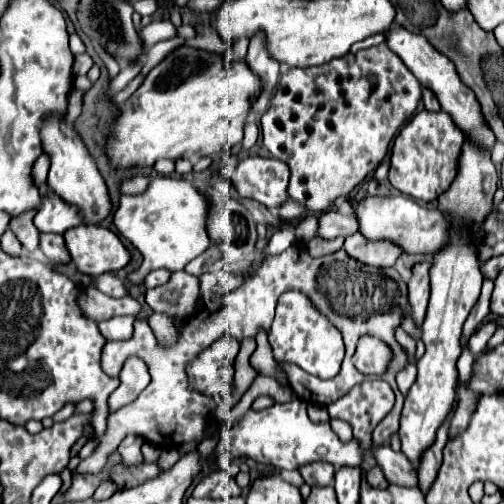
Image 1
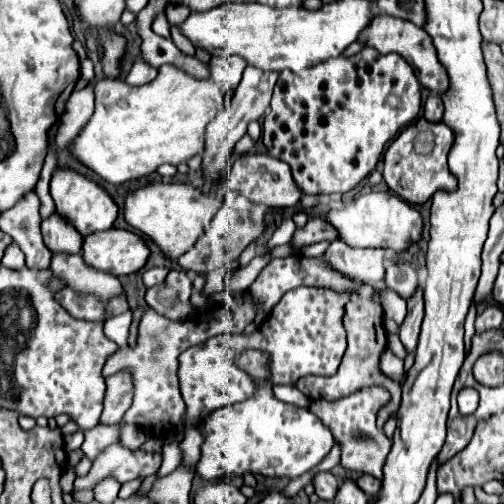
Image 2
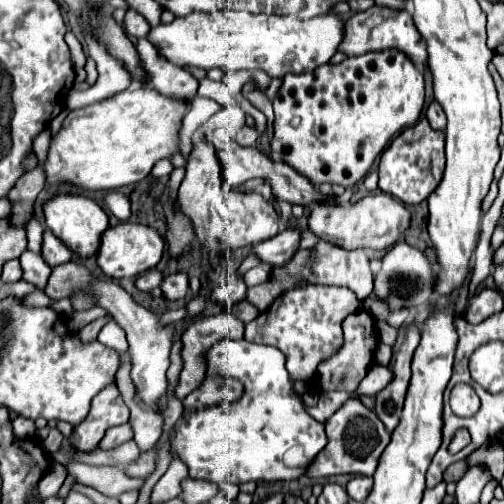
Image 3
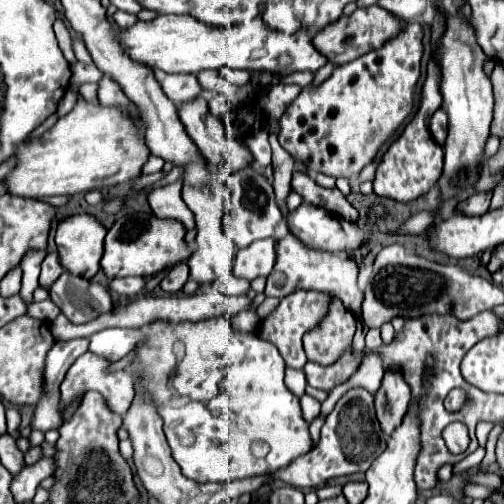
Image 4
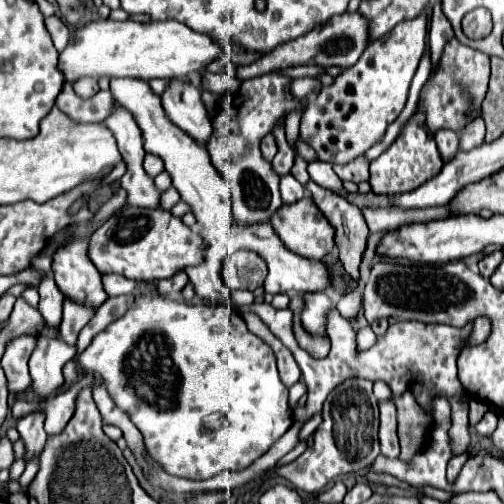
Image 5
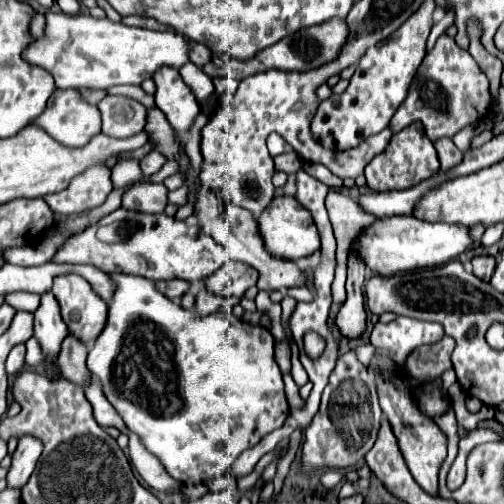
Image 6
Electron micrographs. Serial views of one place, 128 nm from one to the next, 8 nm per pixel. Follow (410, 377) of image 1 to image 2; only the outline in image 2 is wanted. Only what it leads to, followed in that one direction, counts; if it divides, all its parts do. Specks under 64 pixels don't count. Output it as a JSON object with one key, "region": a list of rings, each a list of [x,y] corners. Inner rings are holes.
{"region":[[[388,348],[382,352],[380,356],[380,370],[384,374],[388,374],[392,380],[396,378],[404,378],[404,360],[398,358],[396,354],[392,354]]]}

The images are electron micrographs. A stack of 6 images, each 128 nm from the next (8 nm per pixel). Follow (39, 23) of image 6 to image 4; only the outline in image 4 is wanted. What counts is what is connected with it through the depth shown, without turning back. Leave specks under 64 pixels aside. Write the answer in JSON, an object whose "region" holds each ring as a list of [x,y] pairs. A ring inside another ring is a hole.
{"region":[[[60,18],[54,22],[54,34],[56,34],[58,46],[60,46],[62,54],[64,54],[64,58],[66,58],[70,64],[74,64],[74,62],[76,62],[76,56],[74,56],[74,50],[72,50],[72,38],[70,38],[68,28],[64,26],[64,22],[62,22]]]}

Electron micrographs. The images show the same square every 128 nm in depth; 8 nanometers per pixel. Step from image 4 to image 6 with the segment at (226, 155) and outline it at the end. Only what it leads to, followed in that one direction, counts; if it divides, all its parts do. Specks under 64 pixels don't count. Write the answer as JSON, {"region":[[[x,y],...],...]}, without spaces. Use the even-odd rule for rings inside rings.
{"region":[[[160,68],[152,76],[156,84],[156,106],[166,114],[170,126],[178,132],[188,132],[200,106],[192,90],[184,84],[176,68]]]}

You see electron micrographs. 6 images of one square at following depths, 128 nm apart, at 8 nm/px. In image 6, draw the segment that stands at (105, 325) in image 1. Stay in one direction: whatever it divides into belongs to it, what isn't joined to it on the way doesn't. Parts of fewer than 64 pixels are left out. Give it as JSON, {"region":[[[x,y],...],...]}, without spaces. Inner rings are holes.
{"region":[[[110,274],[110,276],[112,276],[112,280],[116,280],[116,292],[114,292],[112,304],[108,308],[106,328],[96,338],[94,346],[88,350],[88,360],[86,360],[88,370],[92,372],[92,376],[100,378],[104,396],[116,408],[116,412],[122,416],[126,426],[132,432],[136,432],[140,436],[140,440],[144,440],[144,446],[148,448],[148,452],[152,452],[162,462],[162,466],[166,468],[166,472],[174,480],[178,480],[180,484],[199,484],[204,480],[214,480],[214,478],[222,476],[244,450],[258,444],[266,434],[280,428],[288,418],[288,402],[286,402],[286,396],[284,396],[282,372],[280,372],[280,368],[274,360],[274,338],[272,338],[270,330],[264,328],[264,326],[252,326],[244,320],[234,318],[232,314],[226,314],[226,312],[196,316],[194,310],[184,310],[176,302],[162,296],[156,290],[152,280],[146,280],[142,276],[132,276],[132,274]]]}

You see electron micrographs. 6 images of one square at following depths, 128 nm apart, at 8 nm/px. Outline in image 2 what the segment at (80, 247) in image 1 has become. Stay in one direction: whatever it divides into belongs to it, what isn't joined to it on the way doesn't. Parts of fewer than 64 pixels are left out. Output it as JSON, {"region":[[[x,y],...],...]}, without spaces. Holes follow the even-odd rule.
{"region":[[[110,228],[88,236],[82,246],[82,256],[96,270],[112,276],[128,276],[144,268],[150,248],[134,232]]]}

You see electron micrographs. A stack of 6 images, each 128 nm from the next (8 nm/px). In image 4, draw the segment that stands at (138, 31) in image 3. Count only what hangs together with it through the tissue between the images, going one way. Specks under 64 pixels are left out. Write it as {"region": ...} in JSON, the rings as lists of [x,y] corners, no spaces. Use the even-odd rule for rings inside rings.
{"region":[[[114,12],[114,22],[120,26],[120,28],[128,28],[128,26],[132,26],[132,24],[136,24],[138,22],[138,18],[134,16],[134,14],[128,14],[128,12]]]}

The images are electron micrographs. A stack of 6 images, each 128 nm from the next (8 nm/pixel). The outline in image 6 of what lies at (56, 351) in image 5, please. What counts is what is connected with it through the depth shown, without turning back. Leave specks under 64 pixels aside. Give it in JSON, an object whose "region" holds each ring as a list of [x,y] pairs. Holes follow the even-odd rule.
{"region":[[[34,338],[26,340],[26,364],[34,368],[34,366],[40,366],[42,360],[44,360],[44,356],[42,356],[40,344]]]}

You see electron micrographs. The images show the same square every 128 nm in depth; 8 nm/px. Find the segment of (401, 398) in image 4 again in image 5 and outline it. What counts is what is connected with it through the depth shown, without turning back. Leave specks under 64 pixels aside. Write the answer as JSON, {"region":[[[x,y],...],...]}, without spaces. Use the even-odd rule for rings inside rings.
{"region":[[[392,399],[379,403],[379,432],[381,454],[388,458],[398,458],[400,454],[400,442],[396,436],[396,408]]]}

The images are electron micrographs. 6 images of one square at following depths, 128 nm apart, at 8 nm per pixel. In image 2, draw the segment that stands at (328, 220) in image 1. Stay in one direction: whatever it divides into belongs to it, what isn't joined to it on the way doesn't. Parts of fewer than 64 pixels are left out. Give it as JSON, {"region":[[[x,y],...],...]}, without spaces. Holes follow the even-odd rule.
{"region":[[[310,218],[304,228],[296,228],[296,232],[290,240],[290,246],[296,252],[296,250],[302,250],[304,246],[320,242],[320,240],[326,240],[326,242],[336,240],[336,230],[330,224],[326,224],[322,218]]]}

